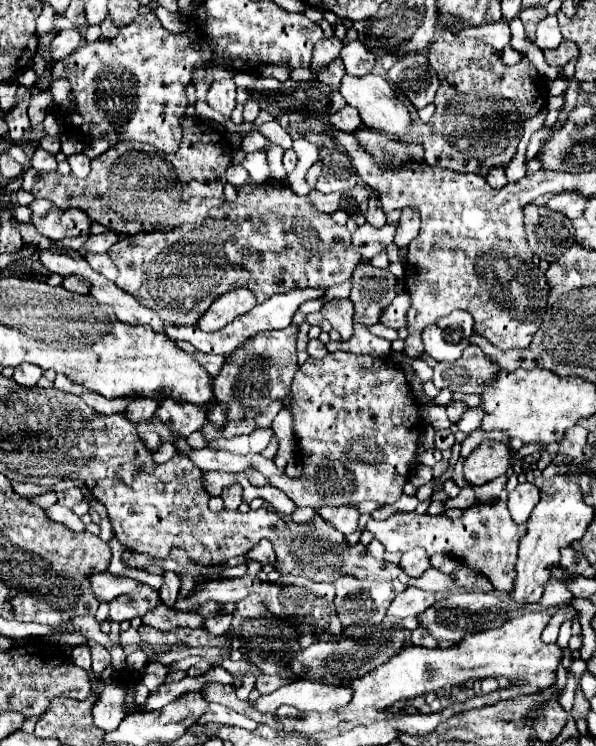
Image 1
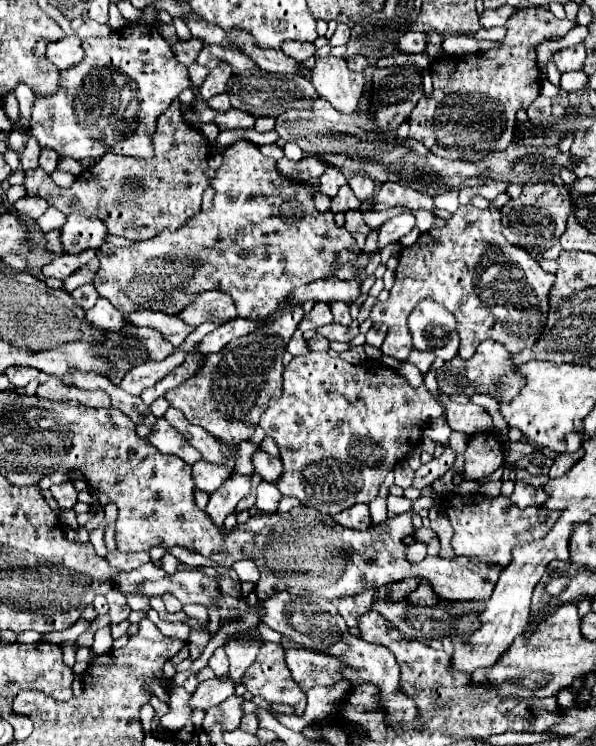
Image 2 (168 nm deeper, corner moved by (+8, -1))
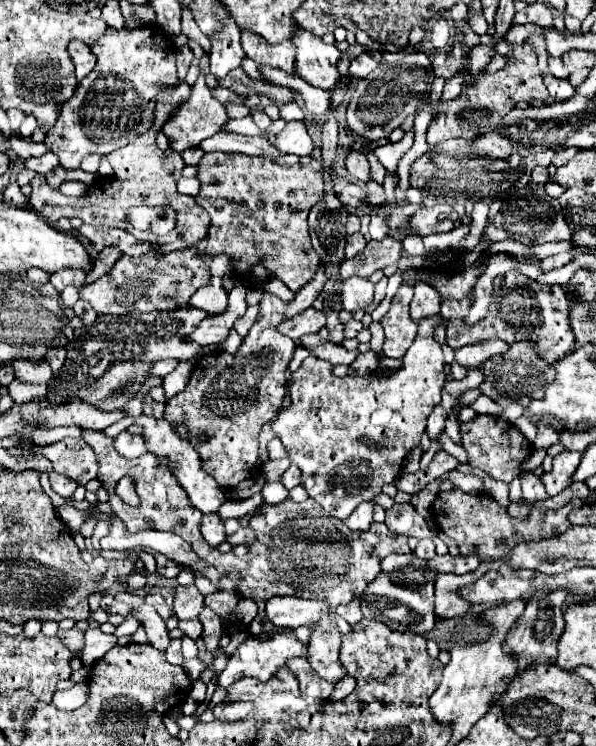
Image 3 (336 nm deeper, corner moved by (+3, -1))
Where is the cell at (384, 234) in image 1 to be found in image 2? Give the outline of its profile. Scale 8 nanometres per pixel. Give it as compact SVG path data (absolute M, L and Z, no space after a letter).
M402 213L392 217L378 229L378 249L382 249L392 241L400 241L414 225L416 225L416 219L412 213Z

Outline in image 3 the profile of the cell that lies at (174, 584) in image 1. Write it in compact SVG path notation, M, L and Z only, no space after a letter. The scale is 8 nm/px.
M195 585L177 587L175 601L173 601L173 611L177 619L195 619L199 617L203 607L205 607L205 597L197 591Z

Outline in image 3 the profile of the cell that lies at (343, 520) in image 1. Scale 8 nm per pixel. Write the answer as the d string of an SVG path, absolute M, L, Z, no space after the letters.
M361 503L353 513L351 517L347 519L347 525L351 529L369 529L369 525L373 523L373 503Z

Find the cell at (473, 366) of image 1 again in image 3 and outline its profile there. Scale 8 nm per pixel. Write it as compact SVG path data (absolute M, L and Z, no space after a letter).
M529 341L513 343L507 353L487 359L481 371L485 373L485 383L479 387L483 395L491 397L497 403L513 401L523 407L527 407L533 399L541 399L549 383L555 381L555 369L537 353L535 345L529 345Z

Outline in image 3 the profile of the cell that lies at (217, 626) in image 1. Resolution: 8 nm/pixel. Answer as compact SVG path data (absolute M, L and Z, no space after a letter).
M149 605L129 609L129 615L133 615L147 631L148 642L158 650L165 652L170 644L168 630L165 621L155 613L155 609L149 609Z

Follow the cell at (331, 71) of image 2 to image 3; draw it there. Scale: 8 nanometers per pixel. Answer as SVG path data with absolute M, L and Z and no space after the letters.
M299 25L297 29L301 29L301 33L297 33L291 41L295 45L295 73L309 85L325 91L333 89L341 81L337 73L337 59L341 57L341 51L335 45L325 45L321 37L311 31Z

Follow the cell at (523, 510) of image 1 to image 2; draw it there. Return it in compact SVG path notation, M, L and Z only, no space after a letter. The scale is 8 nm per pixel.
M516 481L514 493L510 495L510 501L520 509L526 509L532 505L542 505L546 499L548 499L548 495L544 493L542 487L532 487L524 481Z

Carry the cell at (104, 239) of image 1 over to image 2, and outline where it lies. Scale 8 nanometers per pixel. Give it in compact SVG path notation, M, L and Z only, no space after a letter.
M86 249L84 253L64 253L54 257L48 265L42 267L44 277L56 277L56 279L66 279L72 275L78 267L86 265L90 259L96 257L96 249Z

